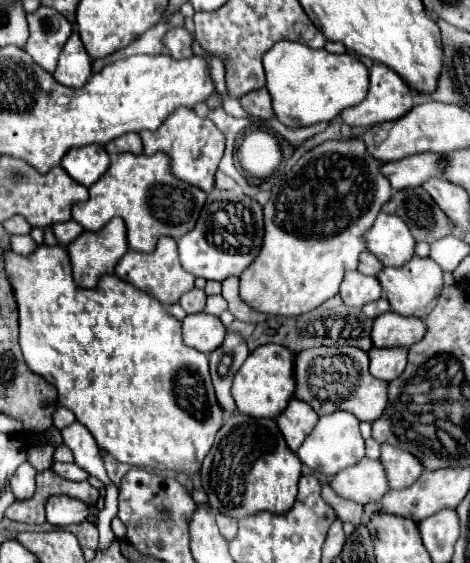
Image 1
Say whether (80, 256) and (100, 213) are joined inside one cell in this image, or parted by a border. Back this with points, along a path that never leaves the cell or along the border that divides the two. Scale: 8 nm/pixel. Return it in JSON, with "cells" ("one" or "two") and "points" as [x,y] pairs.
{"cells":"two","points":[[84,230],[99,231],[109,220],[116,217],[122,218],[126,226],[126,237],[130,249]]}

